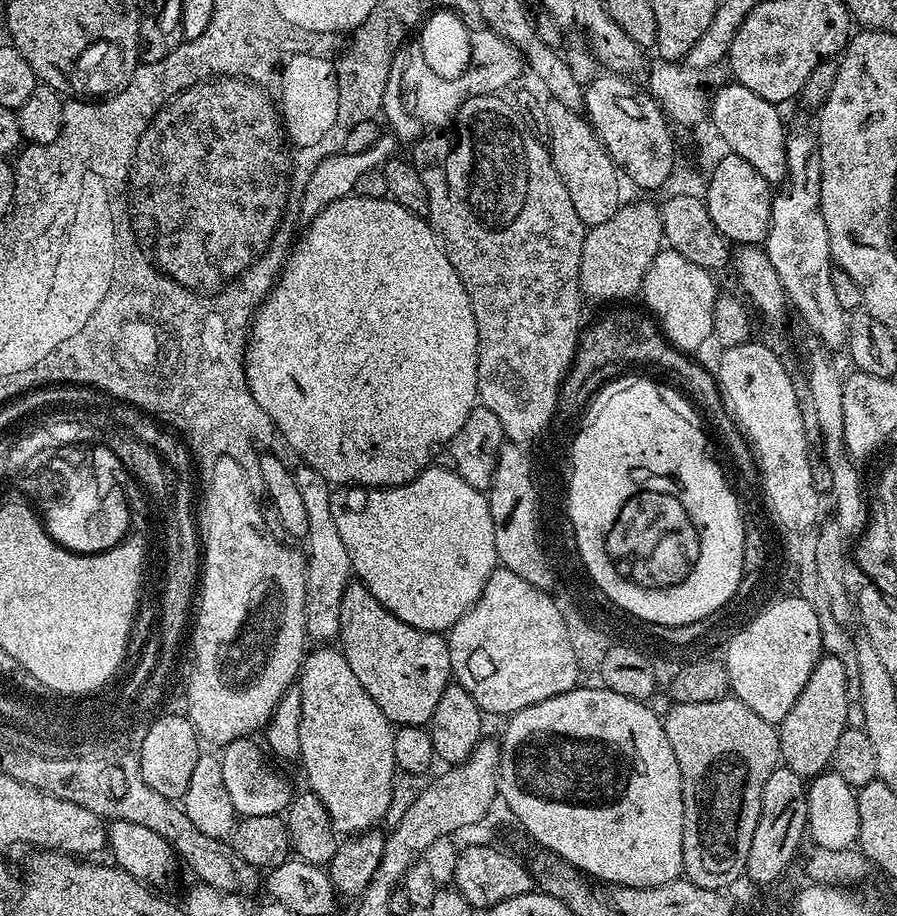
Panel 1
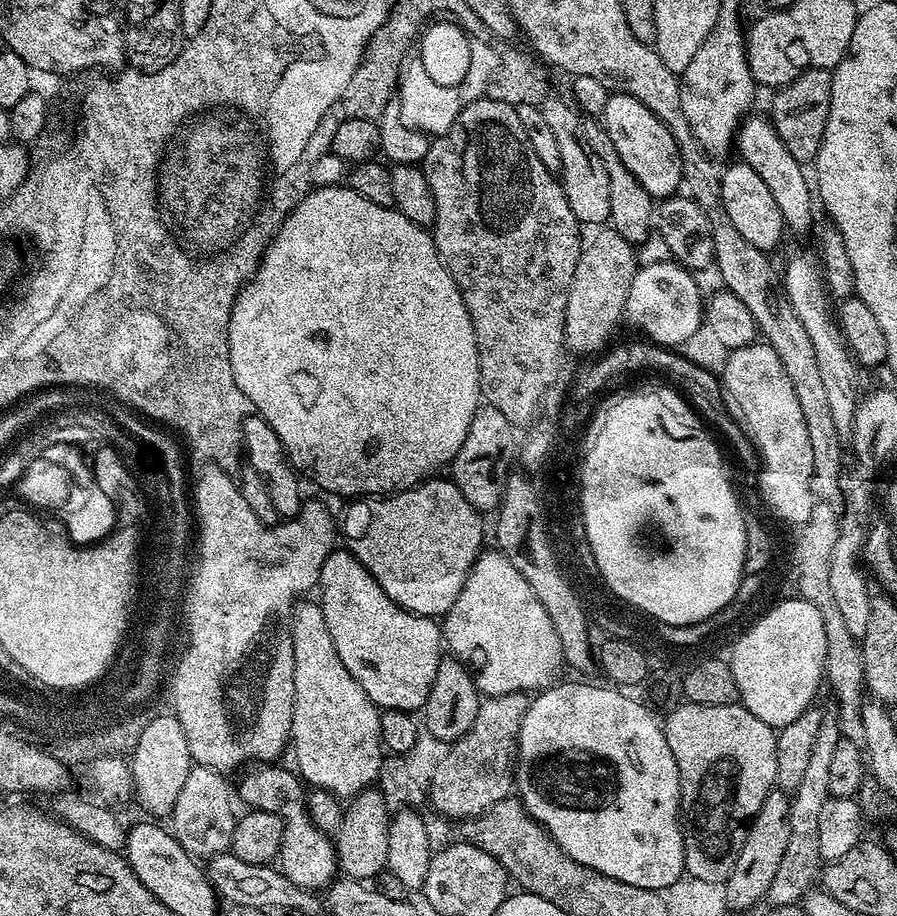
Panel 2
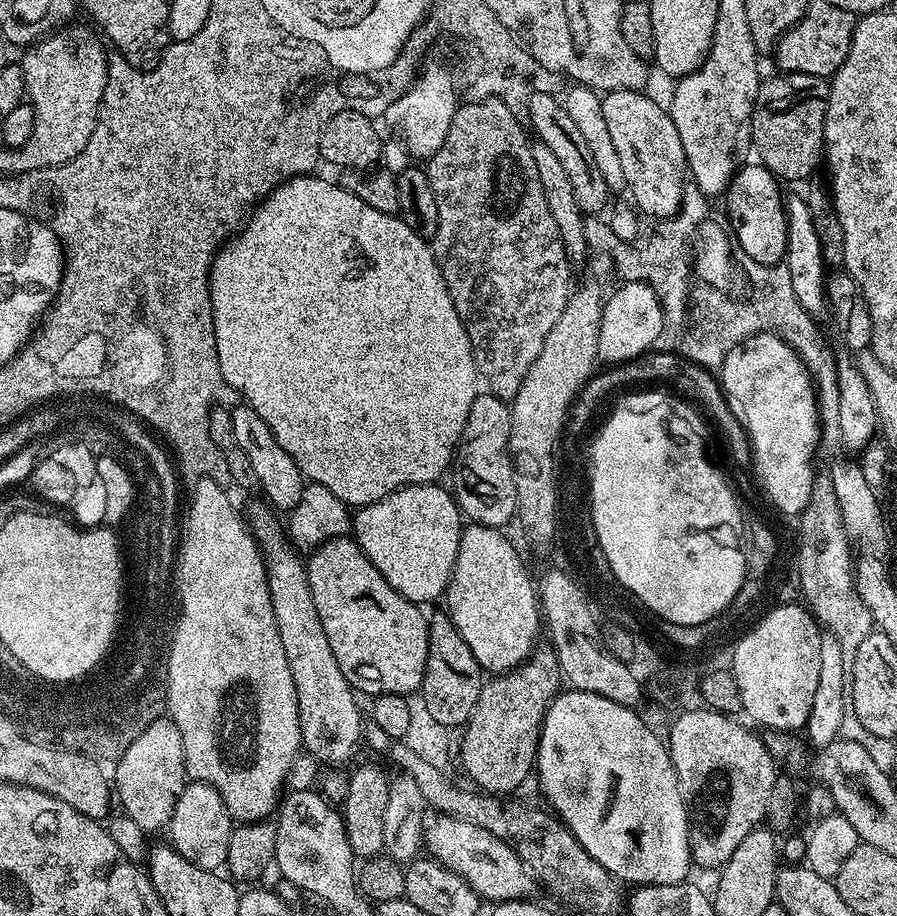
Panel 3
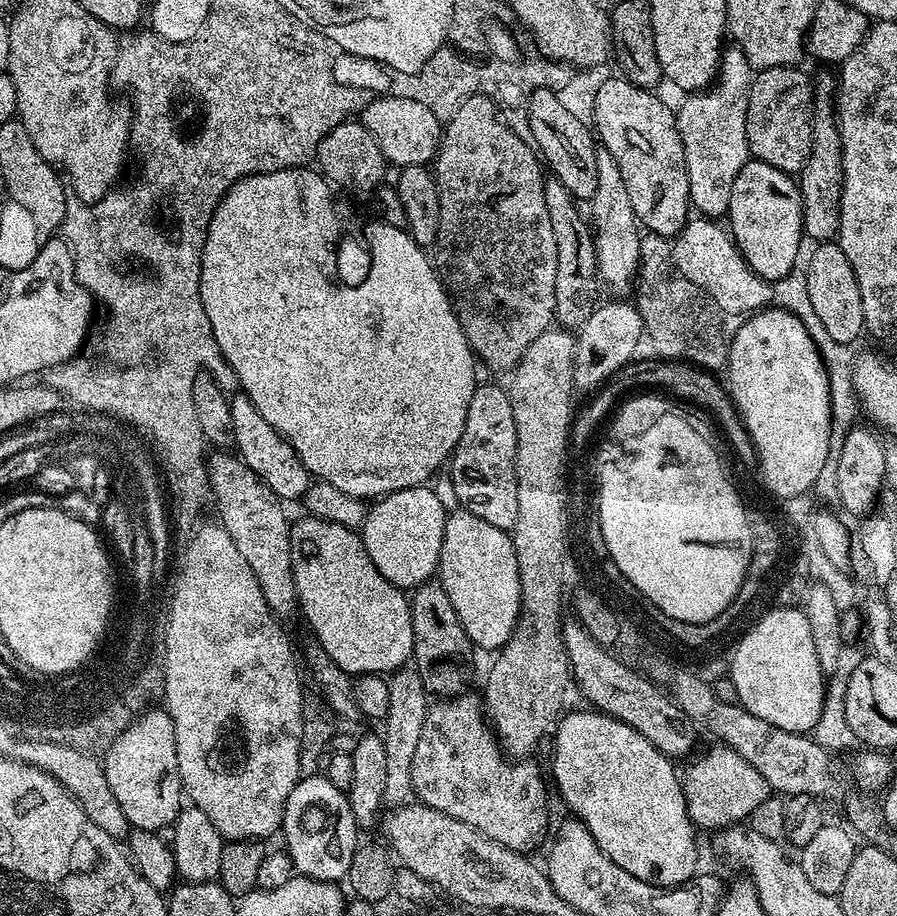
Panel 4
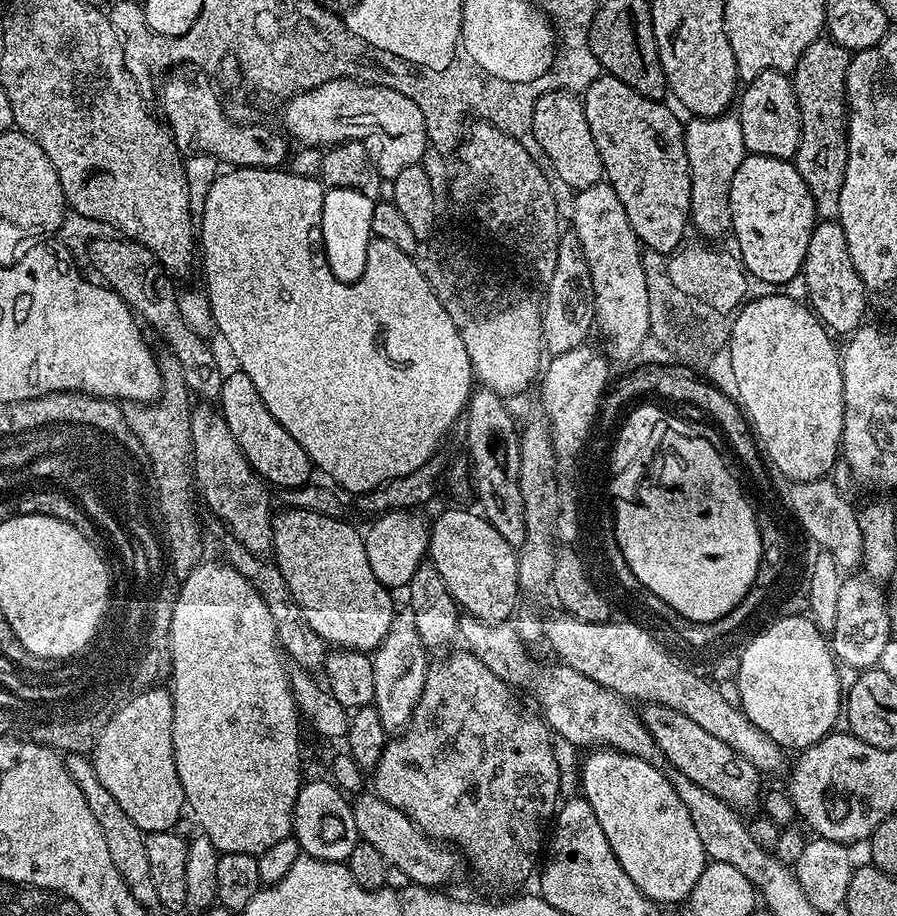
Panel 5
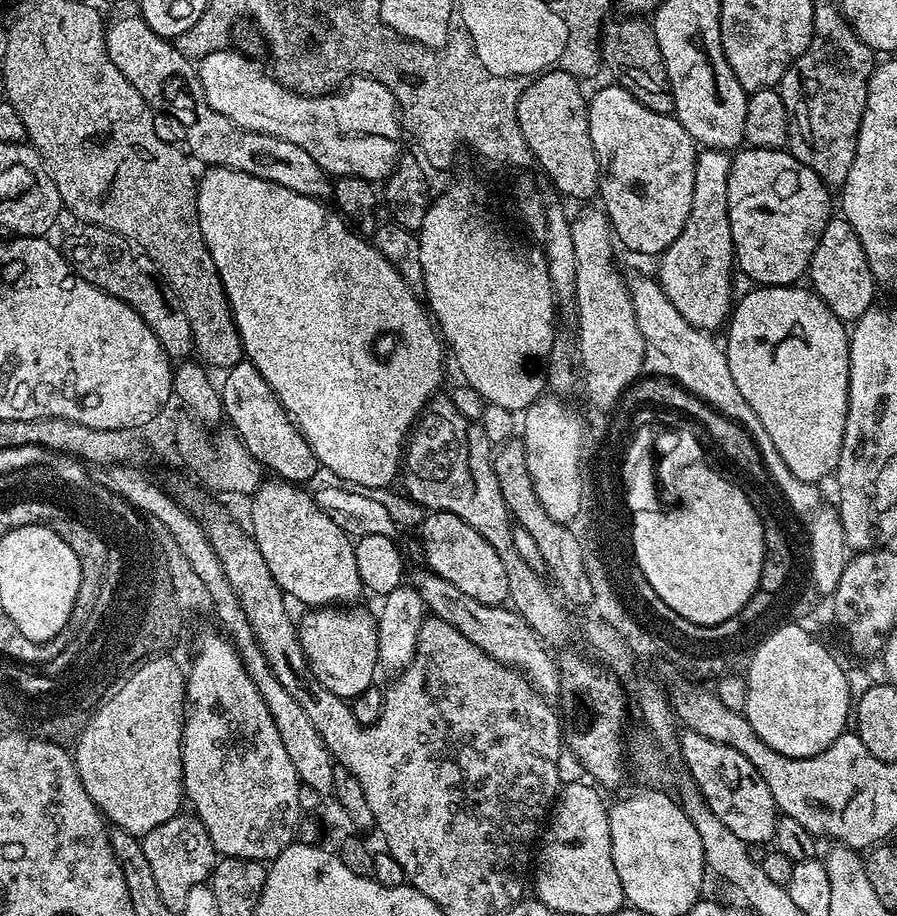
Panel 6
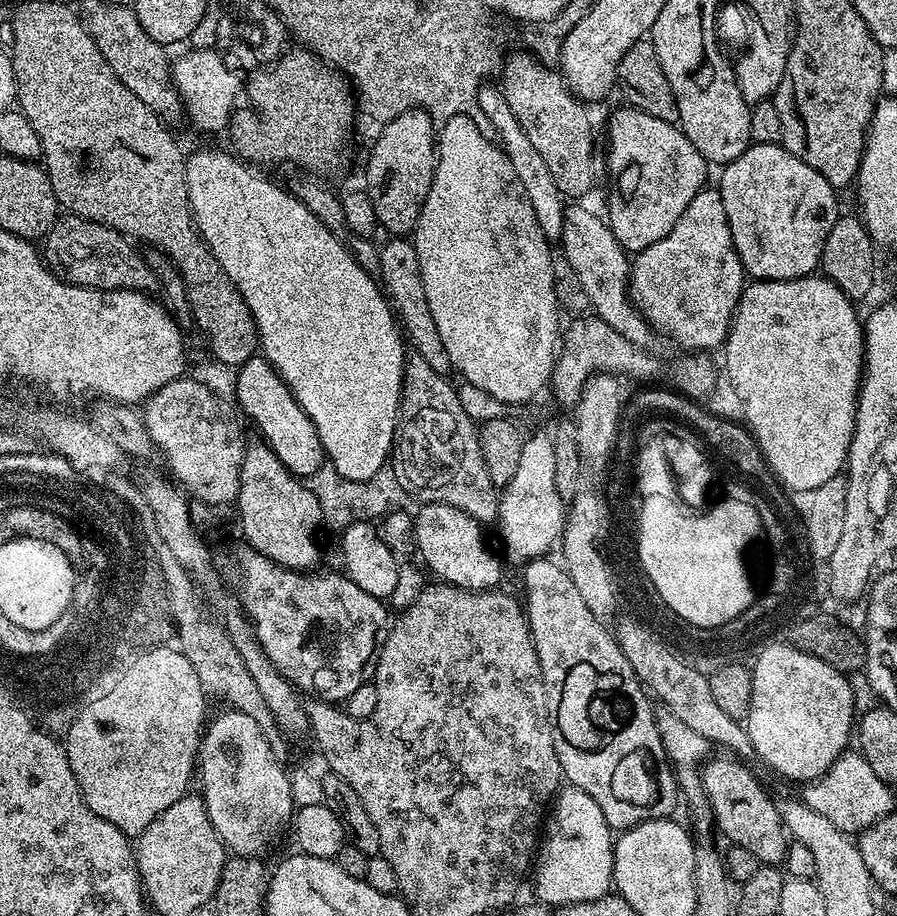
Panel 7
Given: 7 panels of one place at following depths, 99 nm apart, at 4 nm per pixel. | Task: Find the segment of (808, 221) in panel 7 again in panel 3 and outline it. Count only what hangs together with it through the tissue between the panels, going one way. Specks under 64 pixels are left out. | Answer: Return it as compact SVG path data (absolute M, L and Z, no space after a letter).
M759 162L745 163L728 183L728 220L735 243L756 264L771 266L781 263L788 251L786 226L788 216L784 213L785 193L780 193L781 181L769 168Z

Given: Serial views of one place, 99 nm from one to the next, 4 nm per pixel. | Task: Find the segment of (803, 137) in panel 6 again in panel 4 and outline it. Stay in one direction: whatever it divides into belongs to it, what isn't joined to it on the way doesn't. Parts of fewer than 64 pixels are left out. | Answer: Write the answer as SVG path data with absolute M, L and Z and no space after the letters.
M830 95L819 97L818 107L812 114L812 145L810 158L798 174L802 214L804 215L804 236L812 242L832 242L840 235L840 207L844 185L844 163L842 162L842 138L840 126L836 123L834 100Z

